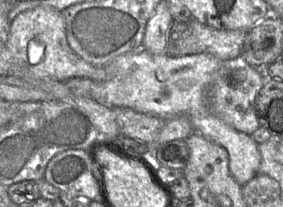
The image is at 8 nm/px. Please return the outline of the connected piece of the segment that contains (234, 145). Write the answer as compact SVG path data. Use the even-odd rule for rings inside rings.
M143 48L139 52L118 56L104 66L112 77L94 86L91 97L112 109L127 107L163 120L176 116L187 117L193 127L193 134L201 135L227 150L230 174L243 186L258 174L261 163L258 144L251 135L237 131L221 121L206 103L207 90L223 63L207 53L173 57L168 54L155 55Z

